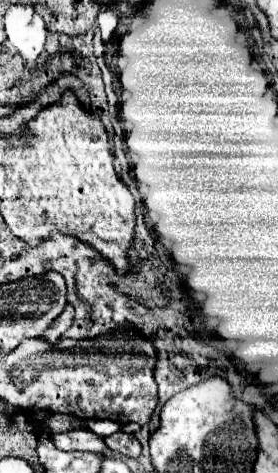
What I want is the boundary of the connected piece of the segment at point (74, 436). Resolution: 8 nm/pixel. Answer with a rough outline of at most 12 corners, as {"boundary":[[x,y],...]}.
{"boundary":[[89,429],[53,435],[63,451],[113,455],[105,439]]}

